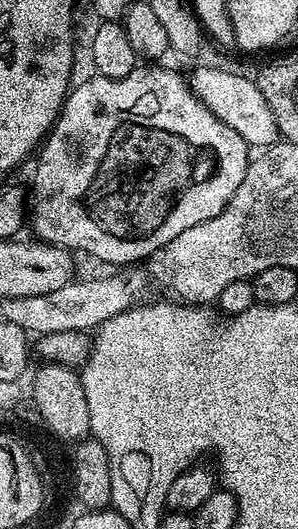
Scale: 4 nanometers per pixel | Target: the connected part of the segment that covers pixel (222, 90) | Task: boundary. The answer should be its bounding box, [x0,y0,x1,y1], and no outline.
[189,66,279,148]

